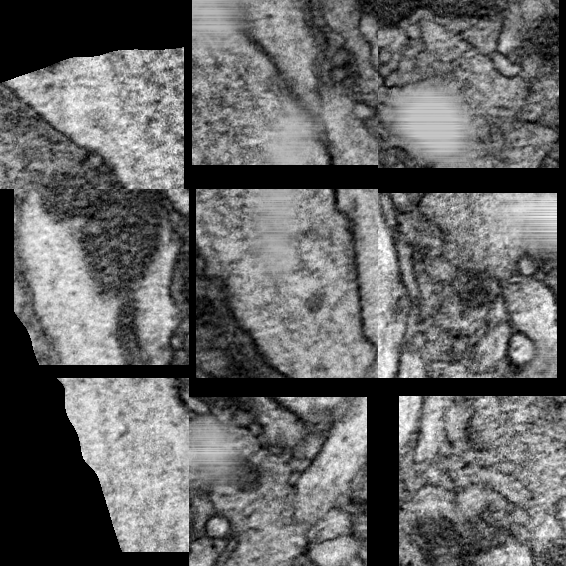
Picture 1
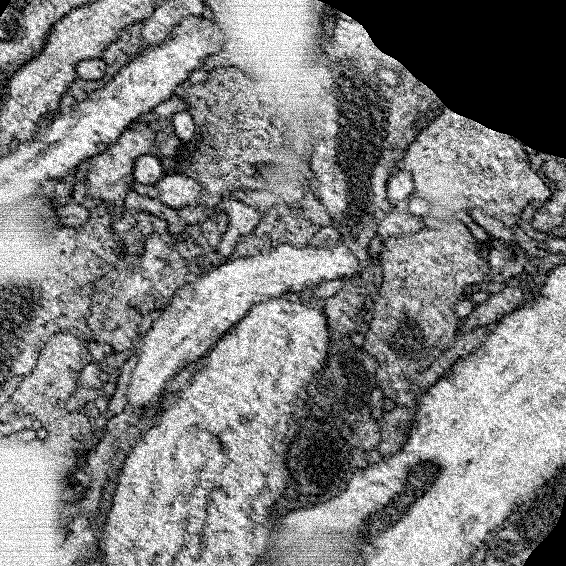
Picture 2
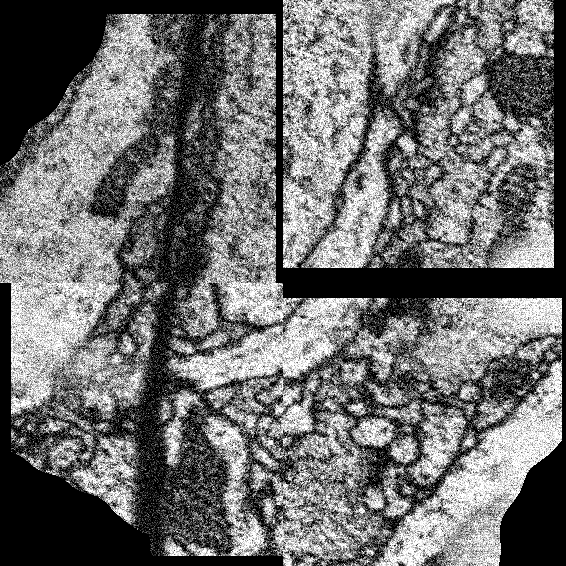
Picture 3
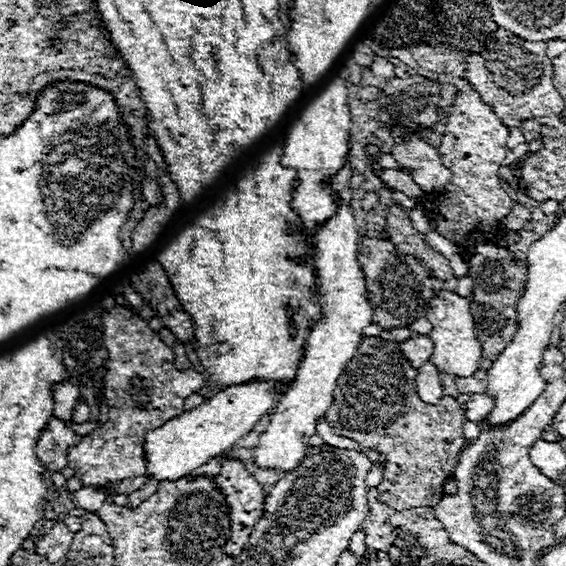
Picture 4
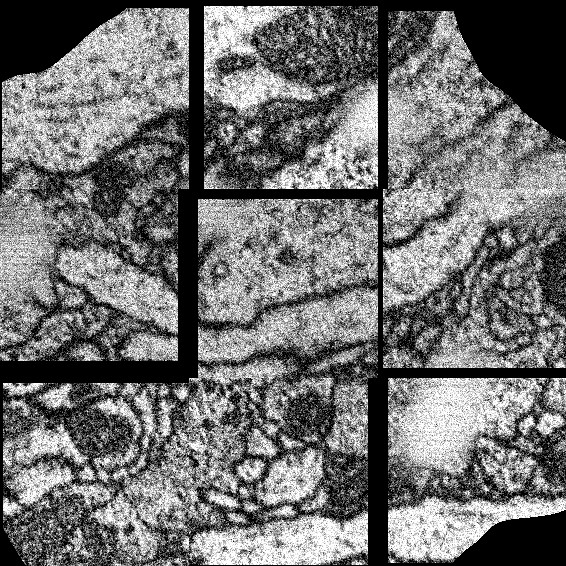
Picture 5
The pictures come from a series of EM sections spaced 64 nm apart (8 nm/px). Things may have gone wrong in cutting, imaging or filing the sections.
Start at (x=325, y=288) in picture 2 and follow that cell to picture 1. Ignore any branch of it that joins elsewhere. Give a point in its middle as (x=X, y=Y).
(x=311, y=445)

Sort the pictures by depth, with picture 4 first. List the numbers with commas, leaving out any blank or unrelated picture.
4, 5, 1, 3, 2

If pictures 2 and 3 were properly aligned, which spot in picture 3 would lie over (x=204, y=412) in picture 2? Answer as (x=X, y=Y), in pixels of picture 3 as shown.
(x=300, y=190)

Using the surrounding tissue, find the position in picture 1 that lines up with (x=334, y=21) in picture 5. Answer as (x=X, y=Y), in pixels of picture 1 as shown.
(x=96, y=222)

